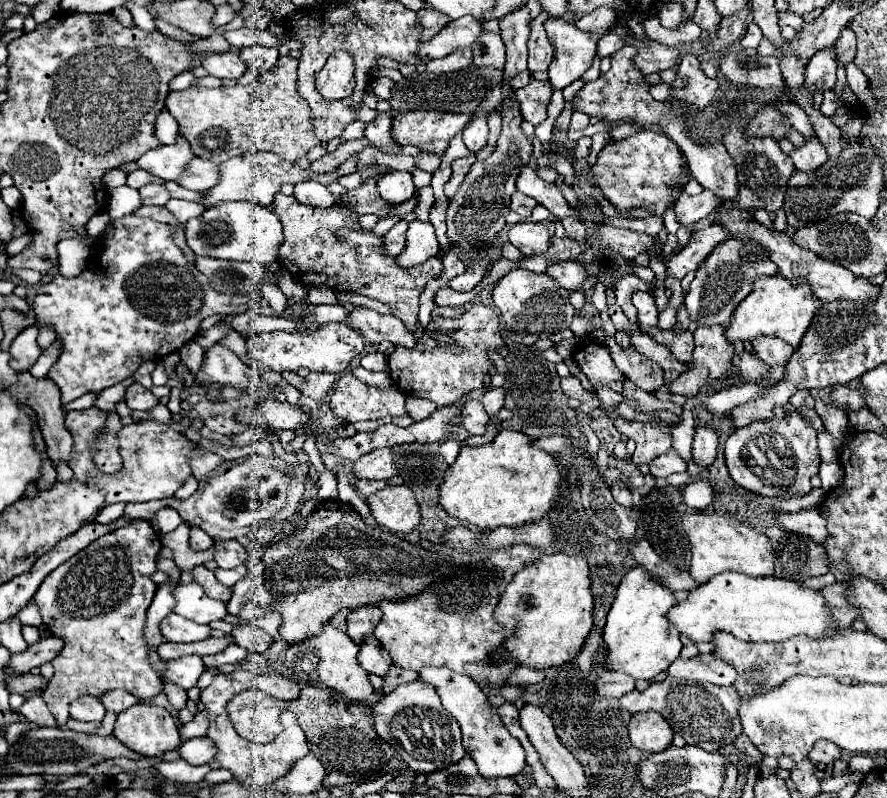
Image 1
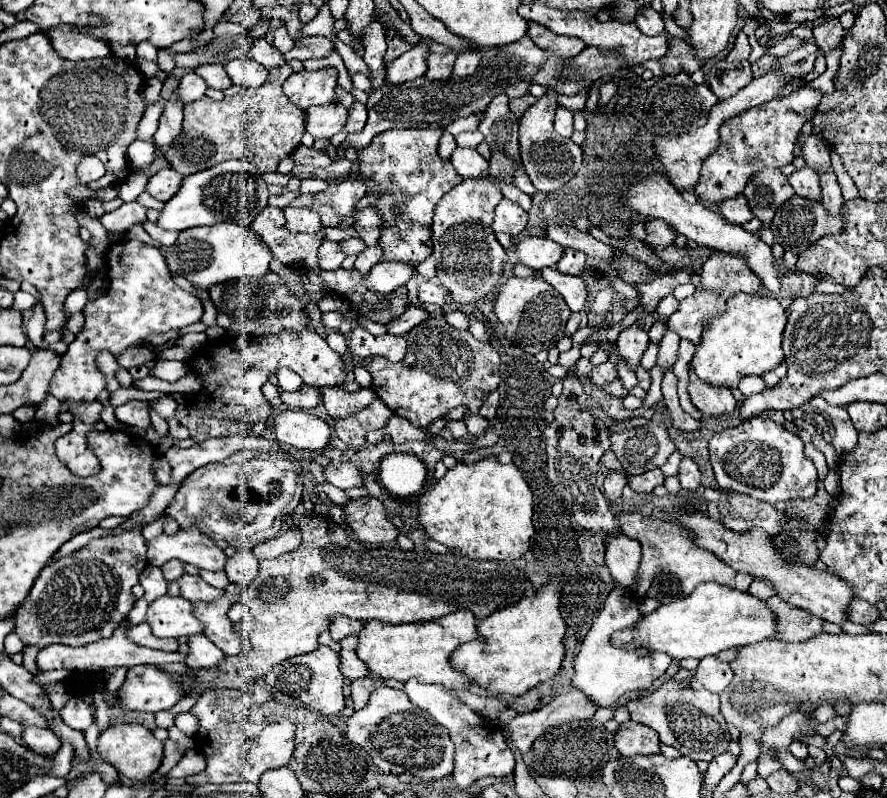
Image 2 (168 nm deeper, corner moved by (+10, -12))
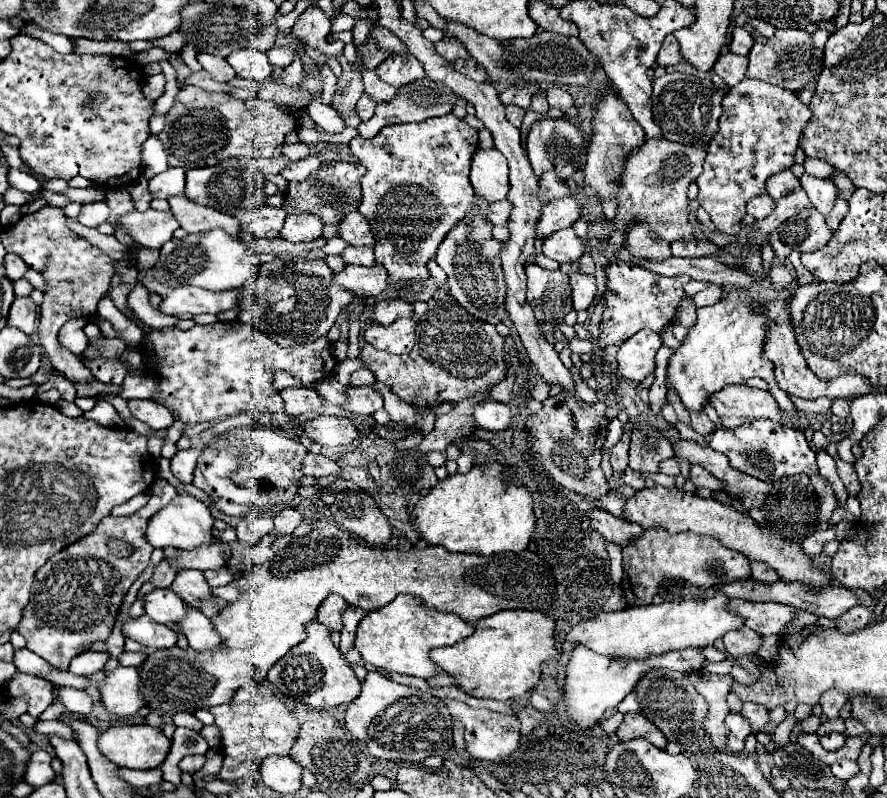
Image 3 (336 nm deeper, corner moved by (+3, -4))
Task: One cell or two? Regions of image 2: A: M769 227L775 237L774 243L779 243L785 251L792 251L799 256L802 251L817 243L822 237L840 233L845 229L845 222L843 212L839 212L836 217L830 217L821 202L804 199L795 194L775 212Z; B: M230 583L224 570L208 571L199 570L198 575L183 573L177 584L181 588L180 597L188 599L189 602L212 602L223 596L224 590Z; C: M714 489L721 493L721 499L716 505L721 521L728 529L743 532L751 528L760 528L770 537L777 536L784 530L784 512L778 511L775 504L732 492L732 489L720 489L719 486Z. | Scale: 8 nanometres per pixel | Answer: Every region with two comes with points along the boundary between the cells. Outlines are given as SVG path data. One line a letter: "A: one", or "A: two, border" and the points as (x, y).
A: one
B: two, border (198, 575), (213, 586), (223, 590)
C: one

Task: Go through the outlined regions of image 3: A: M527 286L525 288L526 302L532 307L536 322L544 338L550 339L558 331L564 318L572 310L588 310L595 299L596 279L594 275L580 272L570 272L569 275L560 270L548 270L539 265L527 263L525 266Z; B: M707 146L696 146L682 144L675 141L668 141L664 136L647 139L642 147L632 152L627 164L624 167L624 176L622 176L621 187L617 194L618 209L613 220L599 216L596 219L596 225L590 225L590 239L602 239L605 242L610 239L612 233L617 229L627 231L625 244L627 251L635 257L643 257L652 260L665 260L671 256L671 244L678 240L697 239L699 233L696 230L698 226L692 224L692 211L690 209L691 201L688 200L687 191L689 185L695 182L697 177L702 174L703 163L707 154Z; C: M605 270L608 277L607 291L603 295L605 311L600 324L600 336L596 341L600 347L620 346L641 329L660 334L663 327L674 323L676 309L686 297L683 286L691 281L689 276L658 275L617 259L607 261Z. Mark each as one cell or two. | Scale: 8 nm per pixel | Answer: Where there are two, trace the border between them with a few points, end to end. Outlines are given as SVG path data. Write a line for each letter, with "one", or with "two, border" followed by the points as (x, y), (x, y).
A: two, border (569, 275), (568, 282), (574, 309)
B: two, border (628, 232), (637, 222), (645, 221), (657, 236), (664, 238), (670, 244)
C: one

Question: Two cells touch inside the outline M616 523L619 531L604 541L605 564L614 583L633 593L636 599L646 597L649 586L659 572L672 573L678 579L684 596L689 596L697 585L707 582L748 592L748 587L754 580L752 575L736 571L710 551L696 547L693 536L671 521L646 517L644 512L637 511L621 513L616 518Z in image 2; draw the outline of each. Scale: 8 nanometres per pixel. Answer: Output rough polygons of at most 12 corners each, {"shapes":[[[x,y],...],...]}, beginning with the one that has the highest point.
{"shapes":[[[621,513],[622,534],[641,544],[636,584],[646,597],[659,572],[684,596],[707,582],[748,592],[752,575],[696,547],[671,521]],[[620,531],[604,544],[605,564],[623,588],[636,584],[641,544]]]}

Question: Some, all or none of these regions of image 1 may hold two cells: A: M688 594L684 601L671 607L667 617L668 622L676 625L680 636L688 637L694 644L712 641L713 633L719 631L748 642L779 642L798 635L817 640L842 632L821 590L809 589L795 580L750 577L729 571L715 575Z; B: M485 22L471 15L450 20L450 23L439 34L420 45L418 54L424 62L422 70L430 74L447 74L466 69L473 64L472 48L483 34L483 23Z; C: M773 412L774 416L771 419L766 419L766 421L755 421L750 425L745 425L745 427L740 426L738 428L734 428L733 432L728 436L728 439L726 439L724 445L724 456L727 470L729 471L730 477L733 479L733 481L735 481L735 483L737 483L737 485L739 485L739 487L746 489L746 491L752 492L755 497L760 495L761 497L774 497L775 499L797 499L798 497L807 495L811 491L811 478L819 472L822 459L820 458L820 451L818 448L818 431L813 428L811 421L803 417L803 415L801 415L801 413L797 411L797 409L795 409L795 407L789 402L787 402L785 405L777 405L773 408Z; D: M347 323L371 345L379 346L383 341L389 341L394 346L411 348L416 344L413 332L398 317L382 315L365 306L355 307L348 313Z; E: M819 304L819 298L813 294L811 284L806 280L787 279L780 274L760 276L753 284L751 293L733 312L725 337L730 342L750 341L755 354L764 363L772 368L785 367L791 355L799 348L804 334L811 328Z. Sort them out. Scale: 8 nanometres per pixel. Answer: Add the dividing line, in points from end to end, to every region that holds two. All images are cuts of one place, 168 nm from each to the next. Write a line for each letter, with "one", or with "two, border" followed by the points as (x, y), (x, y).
A: one
B: two, border (471, 49), (458, 48), (445, 56), (432, 58), (424, 64)
C: one
D: one
E: two, border (750, 342), (758, 335), (772, 335), (784, 340), (796, 349)

